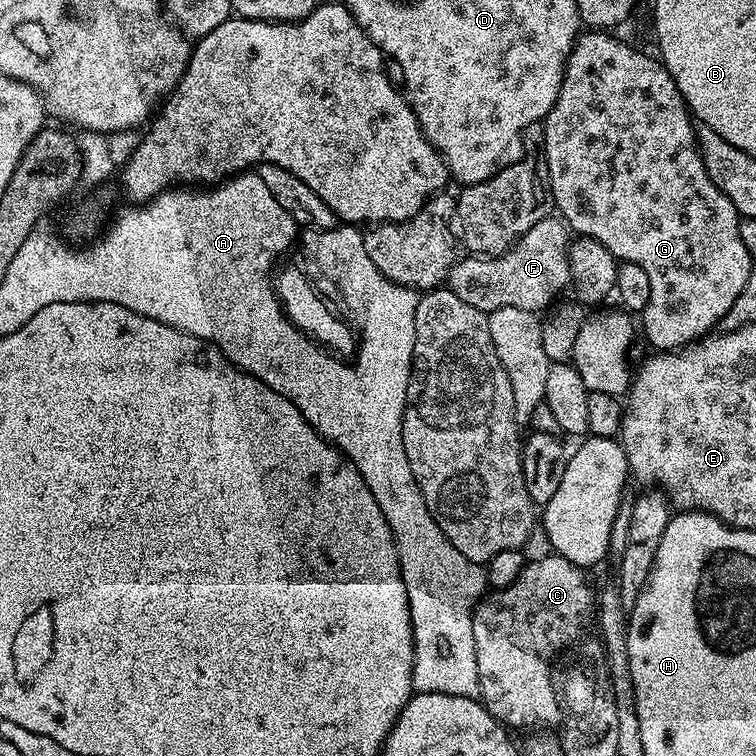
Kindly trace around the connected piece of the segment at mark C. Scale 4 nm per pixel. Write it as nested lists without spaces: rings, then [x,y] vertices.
[[[547,555],[541,560],[529,559],[513,584],[485,595],[472,611],[480,687],[478,699],[495,720],[512,730],[540,728],[543,724],[552,724],[556,719],[561,719],[562,704],[553,681],[552,684],[548,681],[544,655],[570,647],[584,632],[584,616],[591,617],[594,612],[594,588],[592,590],[584,577],[585,569],[561,556]]]

